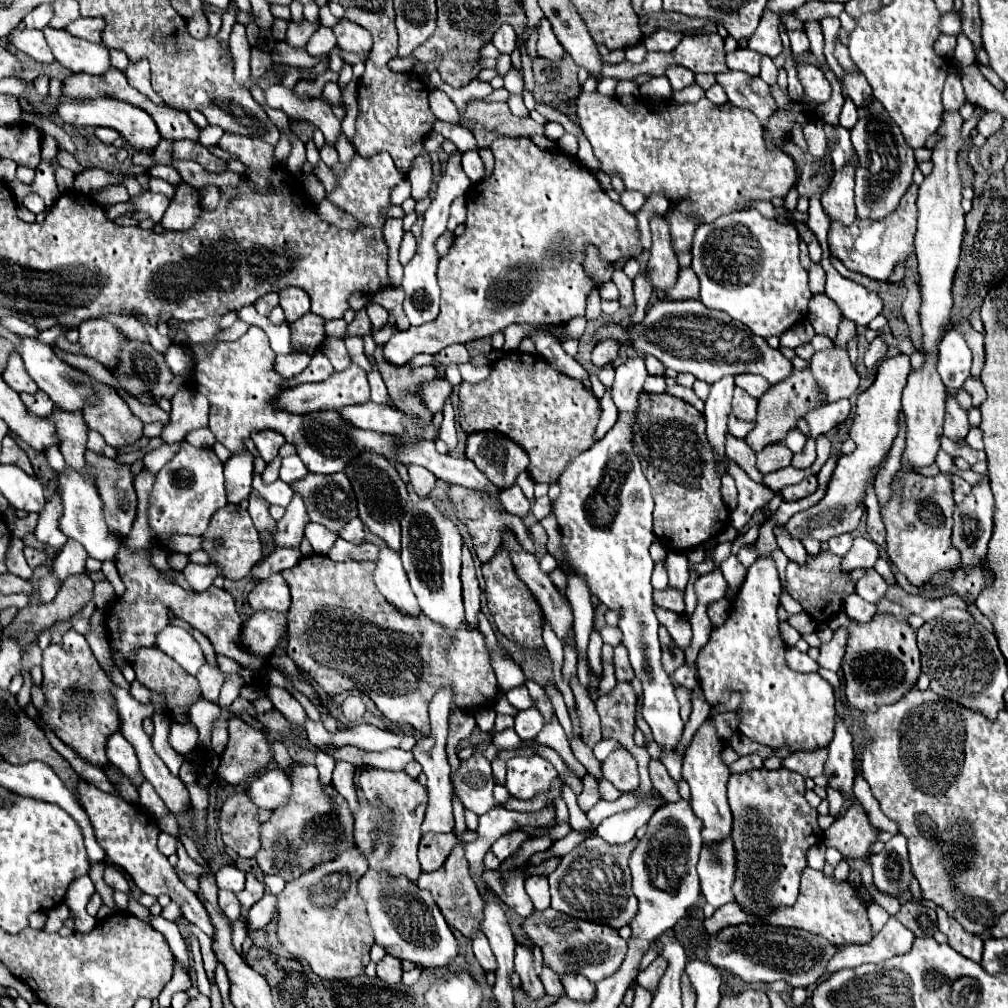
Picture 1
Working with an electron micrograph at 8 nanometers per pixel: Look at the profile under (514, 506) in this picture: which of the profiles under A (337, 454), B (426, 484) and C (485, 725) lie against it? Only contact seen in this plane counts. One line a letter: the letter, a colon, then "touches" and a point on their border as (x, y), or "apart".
A: touches (502, 502)
B: apart
C: apart

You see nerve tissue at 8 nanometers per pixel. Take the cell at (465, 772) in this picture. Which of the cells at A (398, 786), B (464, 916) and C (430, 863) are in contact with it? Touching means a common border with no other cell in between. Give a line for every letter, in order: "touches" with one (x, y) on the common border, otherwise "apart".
A: apart
B: touches (459, 800)
C: apart

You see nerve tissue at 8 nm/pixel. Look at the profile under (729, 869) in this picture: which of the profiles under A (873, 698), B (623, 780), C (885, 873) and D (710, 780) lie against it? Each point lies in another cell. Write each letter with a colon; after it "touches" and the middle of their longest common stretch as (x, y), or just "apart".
A: apart
B: apart
C: apart
D: touches (716, 841)

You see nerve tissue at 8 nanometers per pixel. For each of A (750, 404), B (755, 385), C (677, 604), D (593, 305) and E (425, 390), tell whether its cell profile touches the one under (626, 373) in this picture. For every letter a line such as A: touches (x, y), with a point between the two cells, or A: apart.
A: apart
B: apart
C: touches (652, 597)
D: apart
E: apart

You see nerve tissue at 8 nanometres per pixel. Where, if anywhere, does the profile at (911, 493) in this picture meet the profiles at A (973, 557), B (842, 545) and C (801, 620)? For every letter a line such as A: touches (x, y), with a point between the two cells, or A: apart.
A: touches (951, 535)
B: apart
C: apart

